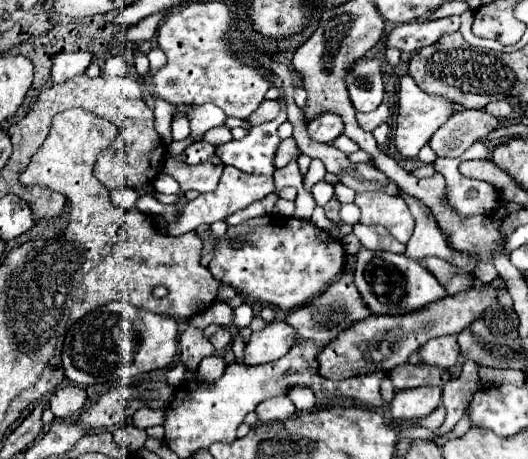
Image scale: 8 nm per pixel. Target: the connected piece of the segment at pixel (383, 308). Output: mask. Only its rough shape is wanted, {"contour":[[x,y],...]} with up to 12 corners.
{"contour":[[360,249],[354,283],[376,315],[446,297],[404,255]]}

